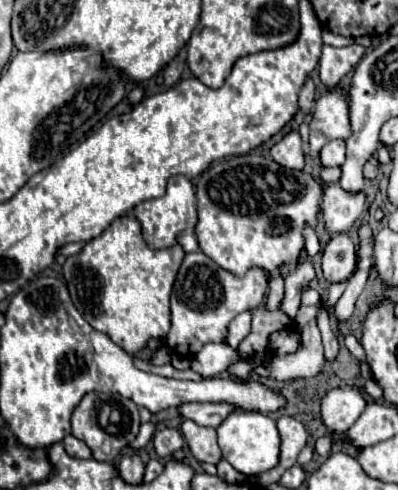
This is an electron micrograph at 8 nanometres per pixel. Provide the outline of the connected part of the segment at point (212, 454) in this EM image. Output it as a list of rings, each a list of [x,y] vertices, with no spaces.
[[[187,419],[187,421],[183,421],[181,431],[183,431],[183,437],[185,437],[189,449],[191,449],[191,455],[197,461],[213,463],[213,465],[219,463],[221,451],[219,451],[217,433],[213,427],[201,427],[201,425],[195,425],[193,421]]]

